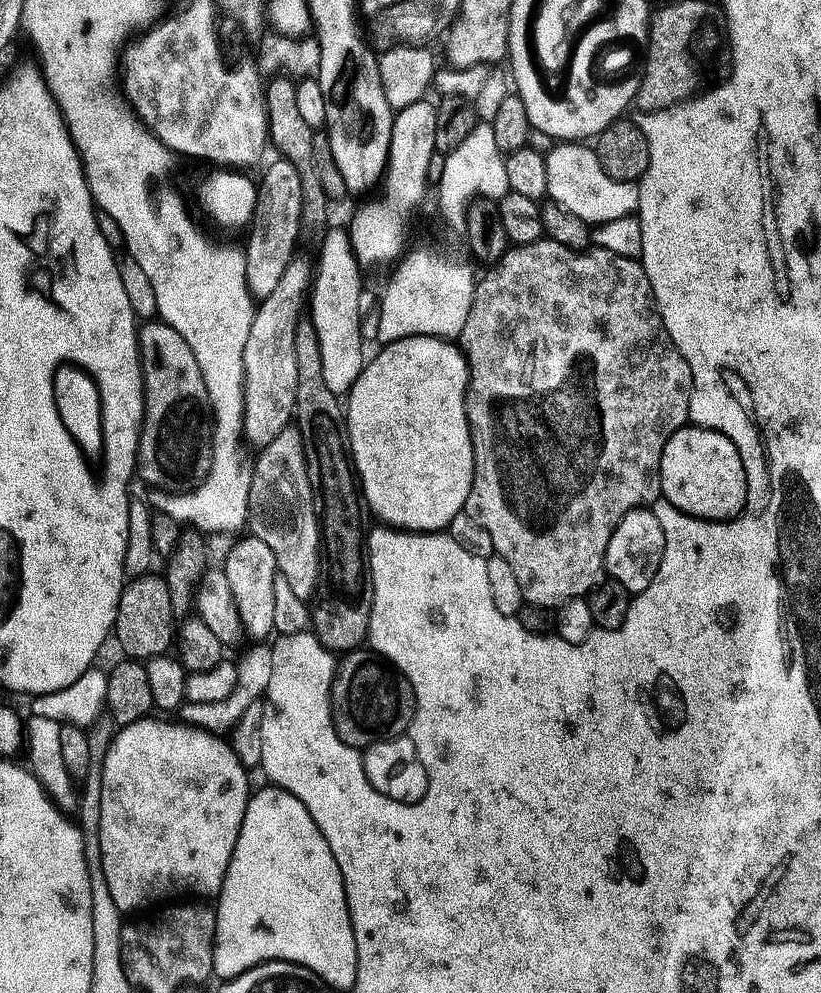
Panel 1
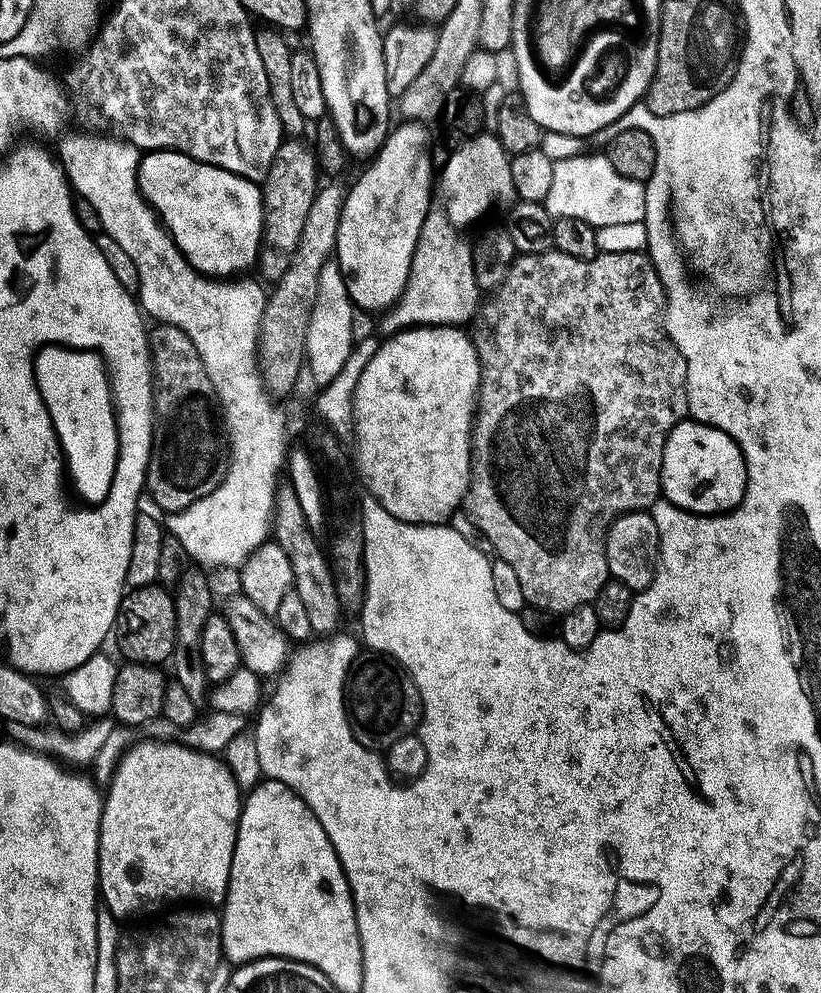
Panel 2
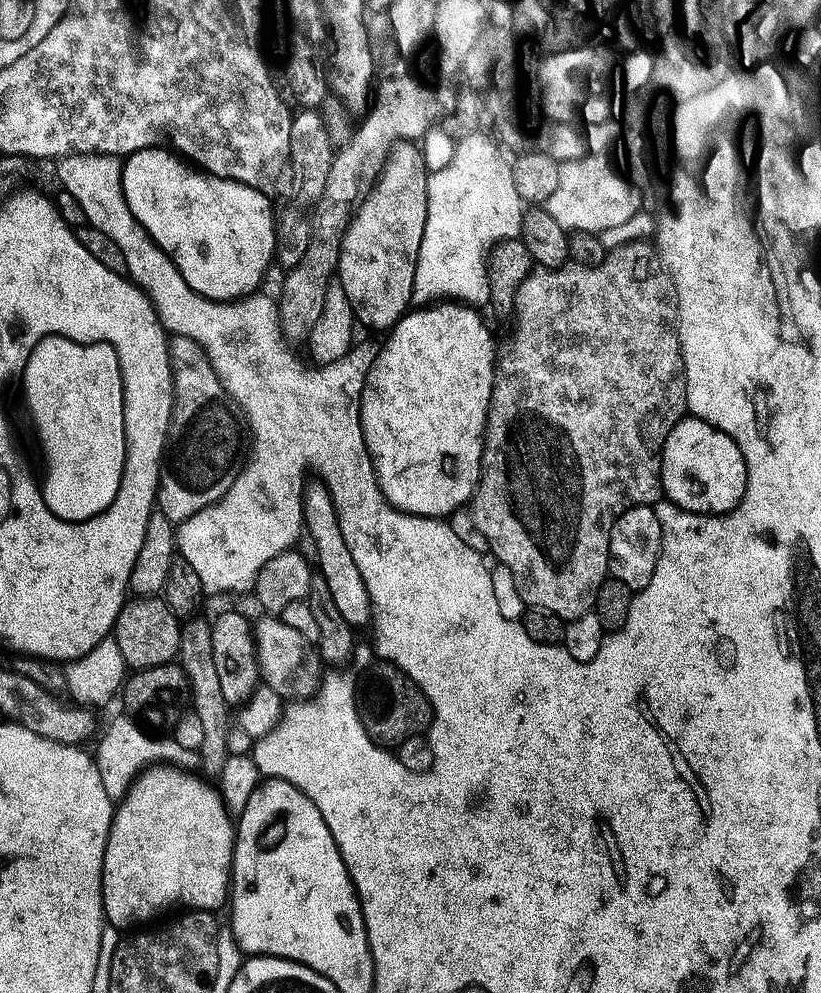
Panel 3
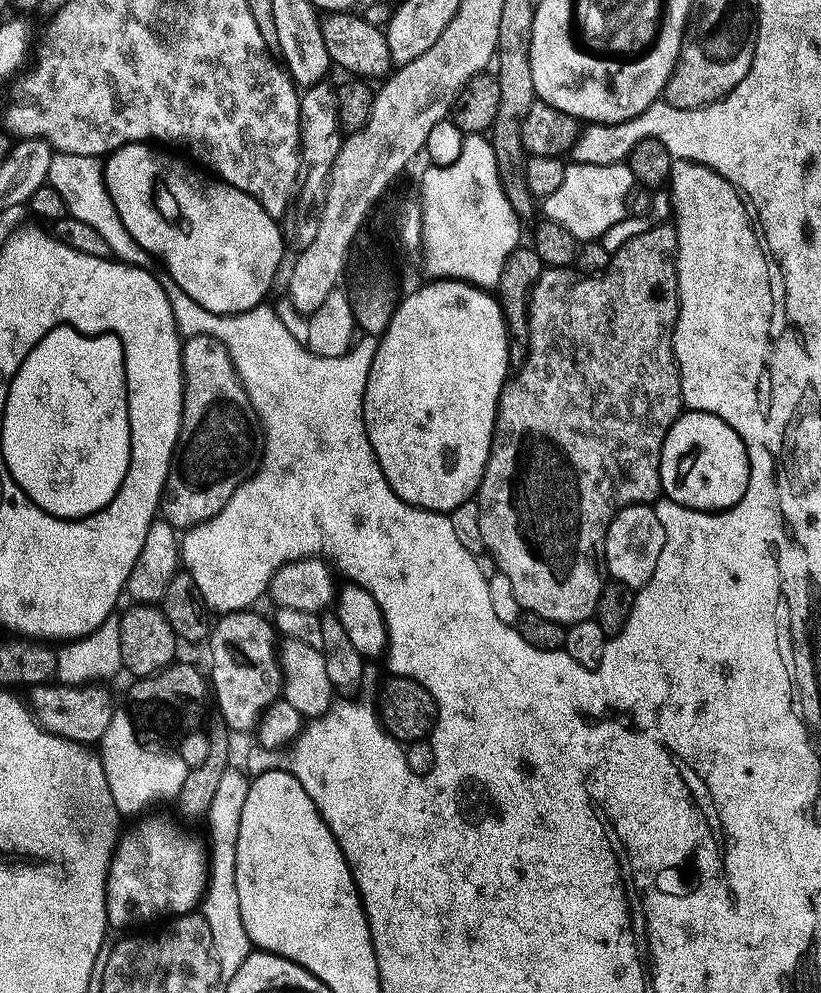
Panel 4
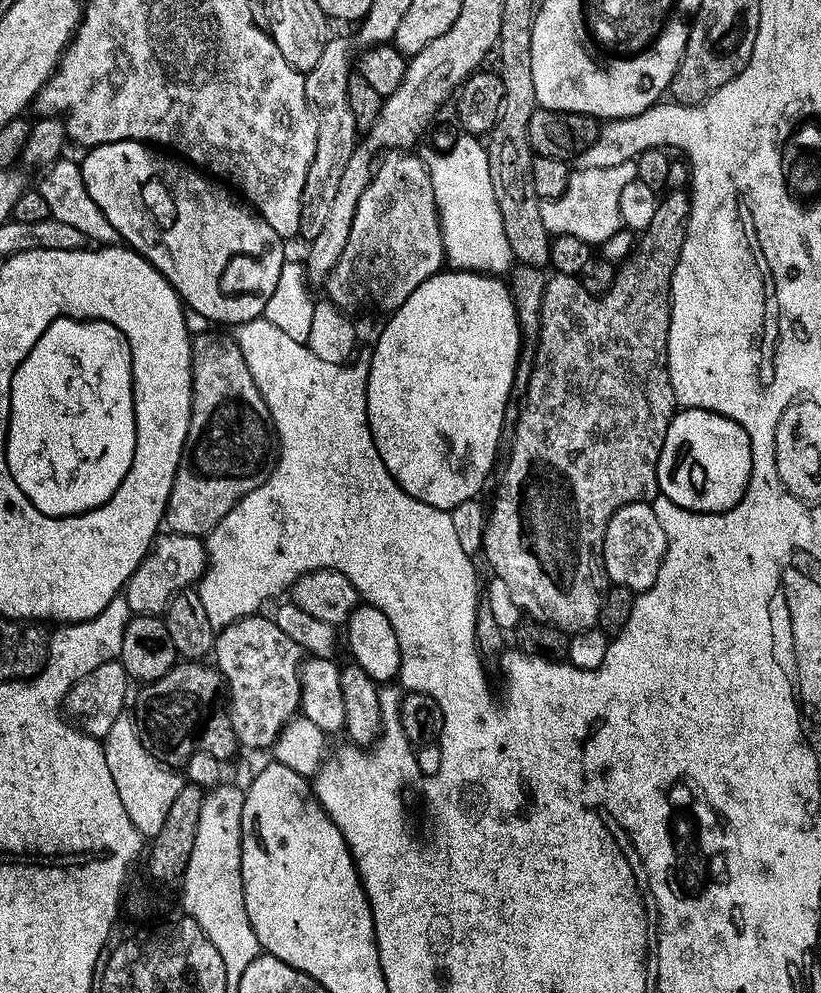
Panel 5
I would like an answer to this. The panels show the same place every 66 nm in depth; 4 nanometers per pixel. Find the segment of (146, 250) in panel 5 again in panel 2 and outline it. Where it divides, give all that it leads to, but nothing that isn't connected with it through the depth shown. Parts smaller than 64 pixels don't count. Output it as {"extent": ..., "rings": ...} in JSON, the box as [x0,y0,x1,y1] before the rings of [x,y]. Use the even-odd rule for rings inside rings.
{"extent":[140,152,264,278],"rings":[[[150,152],[141,159],[140,162],[140,193],[144,196],[151,208],[159,216],[161,224],[167,228],[172,236],[172,240],[178,247],[180,253],[188,260],[188,265],[196,269],[202,276],[209,278],[240,278],[257,267],[260,262],[260,250],[264,247],[264,194],[261,185],[250,182],[246,178],[242,178],[238,174],[230,174],[226,170],[222,170],[218,166],[210,166],[198,162],[194,158],[190,158],[181,152]]]}

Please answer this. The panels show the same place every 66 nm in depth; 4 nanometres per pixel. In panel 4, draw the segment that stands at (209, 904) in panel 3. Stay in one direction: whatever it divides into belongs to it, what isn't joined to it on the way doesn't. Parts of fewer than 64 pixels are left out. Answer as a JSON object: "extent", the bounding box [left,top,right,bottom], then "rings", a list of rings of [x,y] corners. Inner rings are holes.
{"extent":[108,818,210,929],"rings":[[[144,818],[133,832],[125,831],[122,839],[116,846],[116,853],[112,856],[112,869],[108,871],[108,922],[113,929],[136,928],[139,924],[148,924],[152,916],[166,916],[165,918],[177,918],[179,916],[191,916],[203,905],[205,895],[210,883],[210,856],[196,840],[187,840],[174,825],[168,820],[148,820]]]}

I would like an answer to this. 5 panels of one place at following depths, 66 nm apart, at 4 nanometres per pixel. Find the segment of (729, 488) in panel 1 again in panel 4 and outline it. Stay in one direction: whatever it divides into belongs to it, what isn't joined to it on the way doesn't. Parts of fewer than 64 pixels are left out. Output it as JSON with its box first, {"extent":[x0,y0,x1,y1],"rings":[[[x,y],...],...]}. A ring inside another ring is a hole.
{"extent":[662,411,750,512],"rings":[[[685,411],[670,430],[662,450],[663,495],[695,512],[726,512],[746,498],[750,486],[750,458],[742,438],[722,418]]]}

